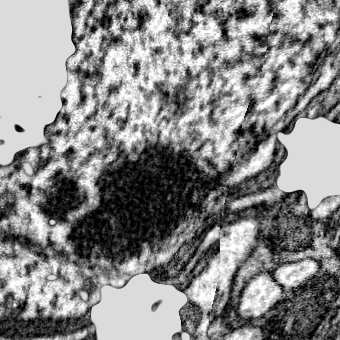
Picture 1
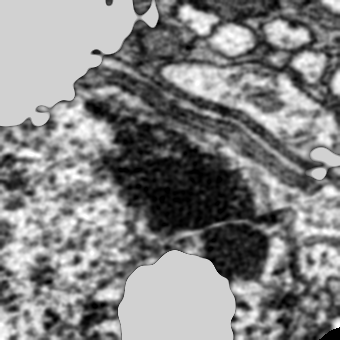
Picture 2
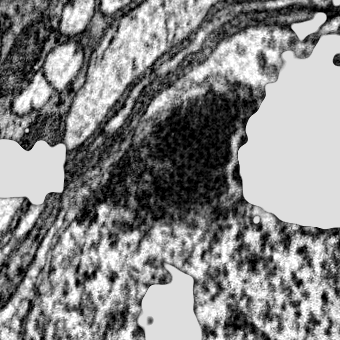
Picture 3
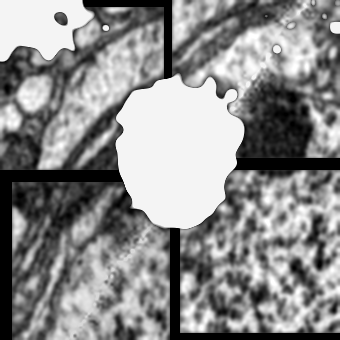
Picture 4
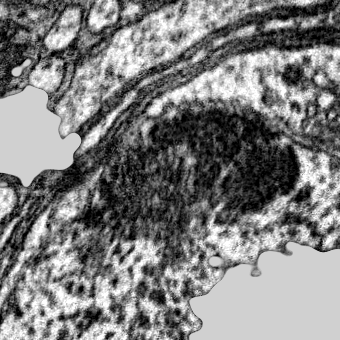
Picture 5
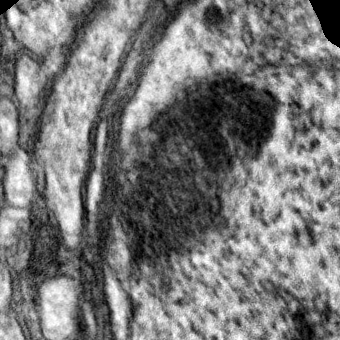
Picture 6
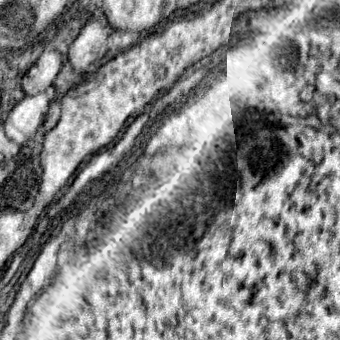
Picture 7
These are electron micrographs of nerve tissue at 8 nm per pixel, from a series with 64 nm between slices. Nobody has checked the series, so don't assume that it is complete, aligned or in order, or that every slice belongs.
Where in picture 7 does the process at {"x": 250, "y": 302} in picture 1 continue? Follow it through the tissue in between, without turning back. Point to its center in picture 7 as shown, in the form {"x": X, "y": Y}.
{"x": 24, "y": 118}

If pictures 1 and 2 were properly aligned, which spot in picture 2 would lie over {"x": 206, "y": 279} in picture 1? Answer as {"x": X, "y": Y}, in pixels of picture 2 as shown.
{"x": 225, "y": 95}

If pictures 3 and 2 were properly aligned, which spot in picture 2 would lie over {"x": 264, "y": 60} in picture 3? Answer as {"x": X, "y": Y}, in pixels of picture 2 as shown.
{"x": 316, "y": 220}

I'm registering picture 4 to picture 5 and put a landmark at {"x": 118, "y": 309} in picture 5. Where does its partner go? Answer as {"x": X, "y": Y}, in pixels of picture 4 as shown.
{"x": 160, "y": 310}

